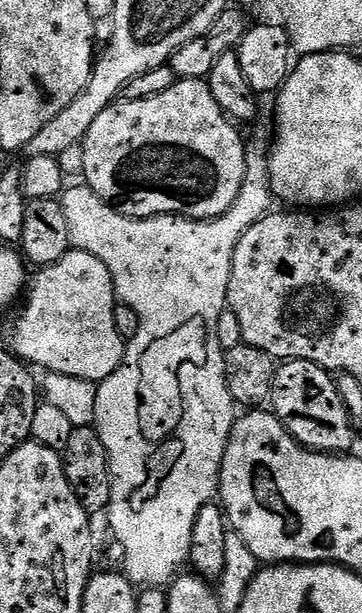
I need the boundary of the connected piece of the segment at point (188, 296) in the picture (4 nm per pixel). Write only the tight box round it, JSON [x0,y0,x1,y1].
[62,126,274,589]

